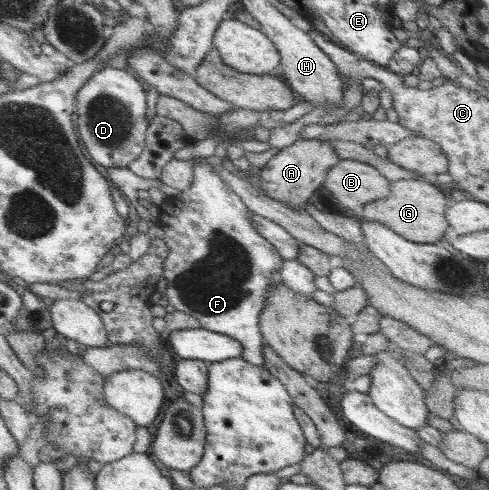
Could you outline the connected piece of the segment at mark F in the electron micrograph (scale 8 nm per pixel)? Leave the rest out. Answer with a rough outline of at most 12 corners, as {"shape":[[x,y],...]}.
{"shape":[[216,168],[160,205],[165,297],[263,366],[283,258]]}

